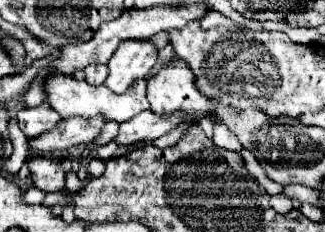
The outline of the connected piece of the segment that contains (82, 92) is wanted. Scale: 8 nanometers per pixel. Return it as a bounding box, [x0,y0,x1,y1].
[43,71,149,121]

